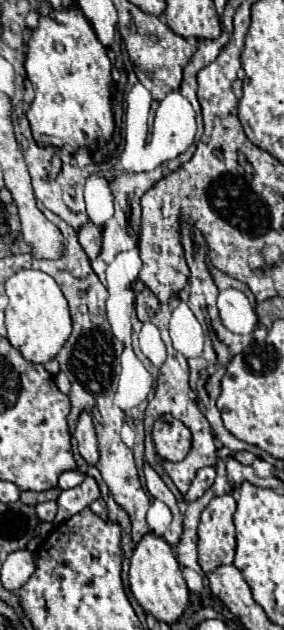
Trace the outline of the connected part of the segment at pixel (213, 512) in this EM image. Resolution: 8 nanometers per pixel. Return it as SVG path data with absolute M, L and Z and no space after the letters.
M232 495L214 497L206 509L200 515L198 525L198 563L202 571L208 575L218 565L230 565L234 561L234 549L236 549L236 529L232 525L232 509L236 509L236 501Z

